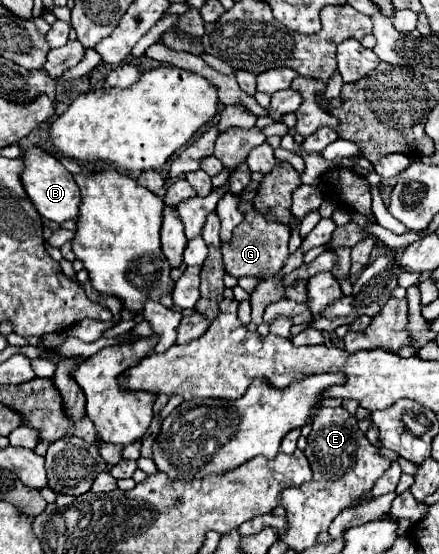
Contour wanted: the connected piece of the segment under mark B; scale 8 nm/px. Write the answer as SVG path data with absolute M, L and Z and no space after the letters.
M40 147L26 149L22 153L22 161L24 161L24 167L20 171L20 181L22 181L22 187L28 193L30 201L34 203L36 211L54 223L64 223L68 219L76 219L78 207L80 207L80 189L78 189L72 173L66 171L66 167L56 157L42 151Z

